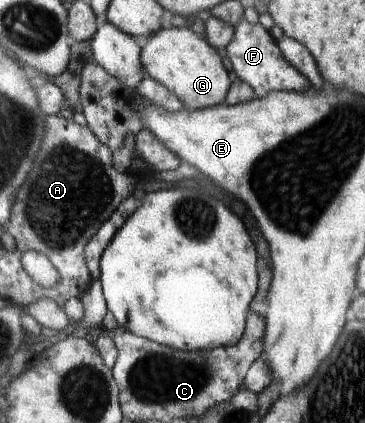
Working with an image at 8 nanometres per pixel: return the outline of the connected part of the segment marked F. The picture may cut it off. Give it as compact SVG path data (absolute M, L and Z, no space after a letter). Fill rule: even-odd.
M243 16L233 27L232 40L226 47L227 56L238 80L243 80L253 88L254 97L263 97L272 91L303 93L312 88L311 82L286 60L276 39L260 23L250 23Z

